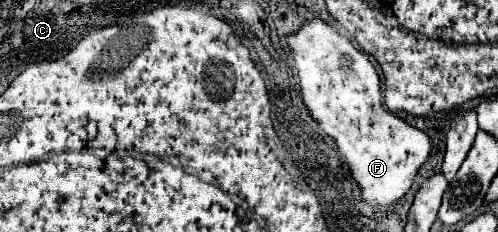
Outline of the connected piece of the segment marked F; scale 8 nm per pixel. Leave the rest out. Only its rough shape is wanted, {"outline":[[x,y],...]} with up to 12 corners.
{"outline":[[312,18],[288,36],[310,114],[364,202],[410,190],[430,138],[384,108],[380,78]]}

